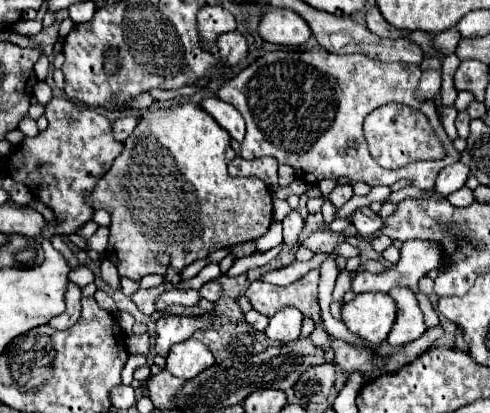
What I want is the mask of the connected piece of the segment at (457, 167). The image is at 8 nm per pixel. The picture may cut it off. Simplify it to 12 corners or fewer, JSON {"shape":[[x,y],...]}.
{"shape":[[462,162],[442,168],[434,192],[446,198],[466,184]]}

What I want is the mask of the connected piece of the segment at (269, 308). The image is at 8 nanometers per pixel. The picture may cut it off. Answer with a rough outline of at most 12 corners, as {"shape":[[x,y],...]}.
{"shape":[[310,270],[290,286],[250,282],[252,308],[272,316],[296,306],[304,316],[320,318],[318,280]]}

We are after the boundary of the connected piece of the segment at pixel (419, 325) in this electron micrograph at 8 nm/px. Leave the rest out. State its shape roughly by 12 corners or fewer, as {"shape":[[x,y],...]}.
{"shape":[[410,288],[388,294],[398,306],[388,344],[404,346],[426,332],[424,314]]}

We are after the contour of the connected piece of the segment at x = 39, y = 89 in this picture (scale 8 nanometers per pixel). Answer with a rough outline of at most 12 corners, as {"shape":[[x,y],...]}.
{"shape":[[46,82],[34,86],[34,96],[40,104],[48,104],[52,90]]}

